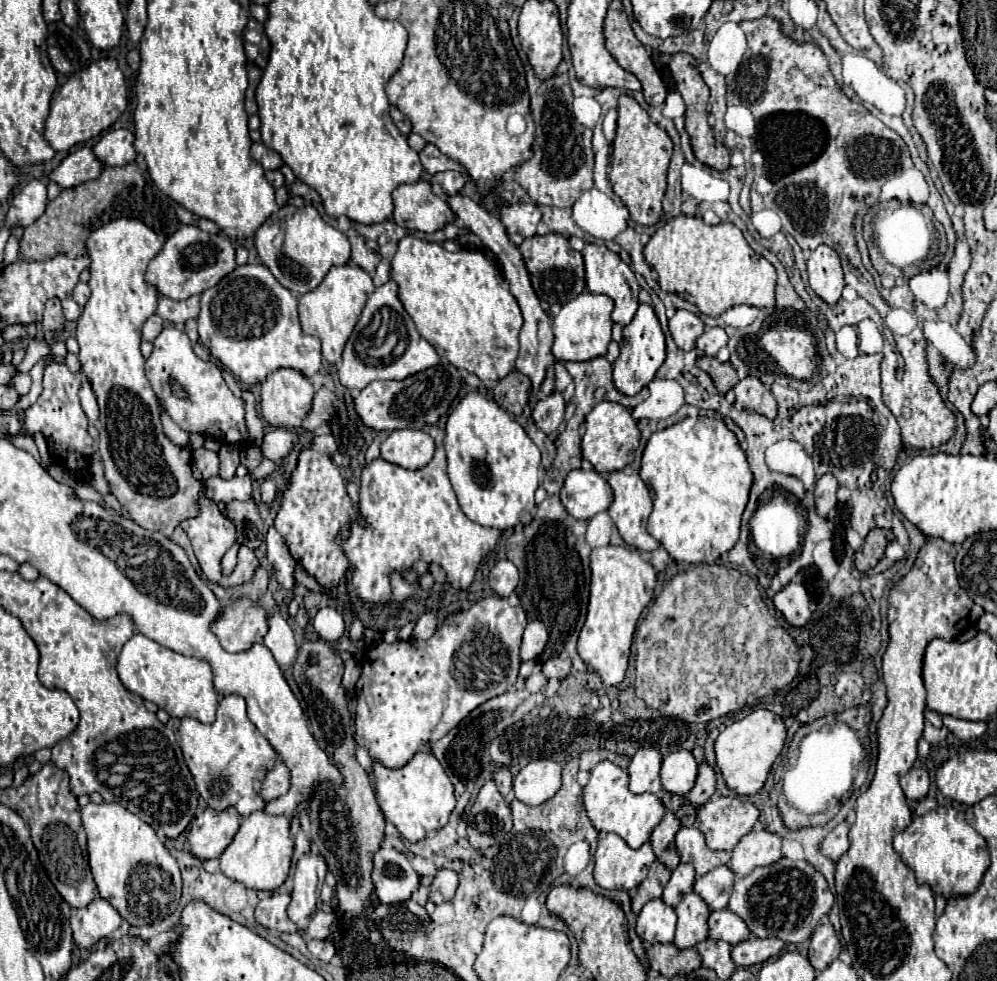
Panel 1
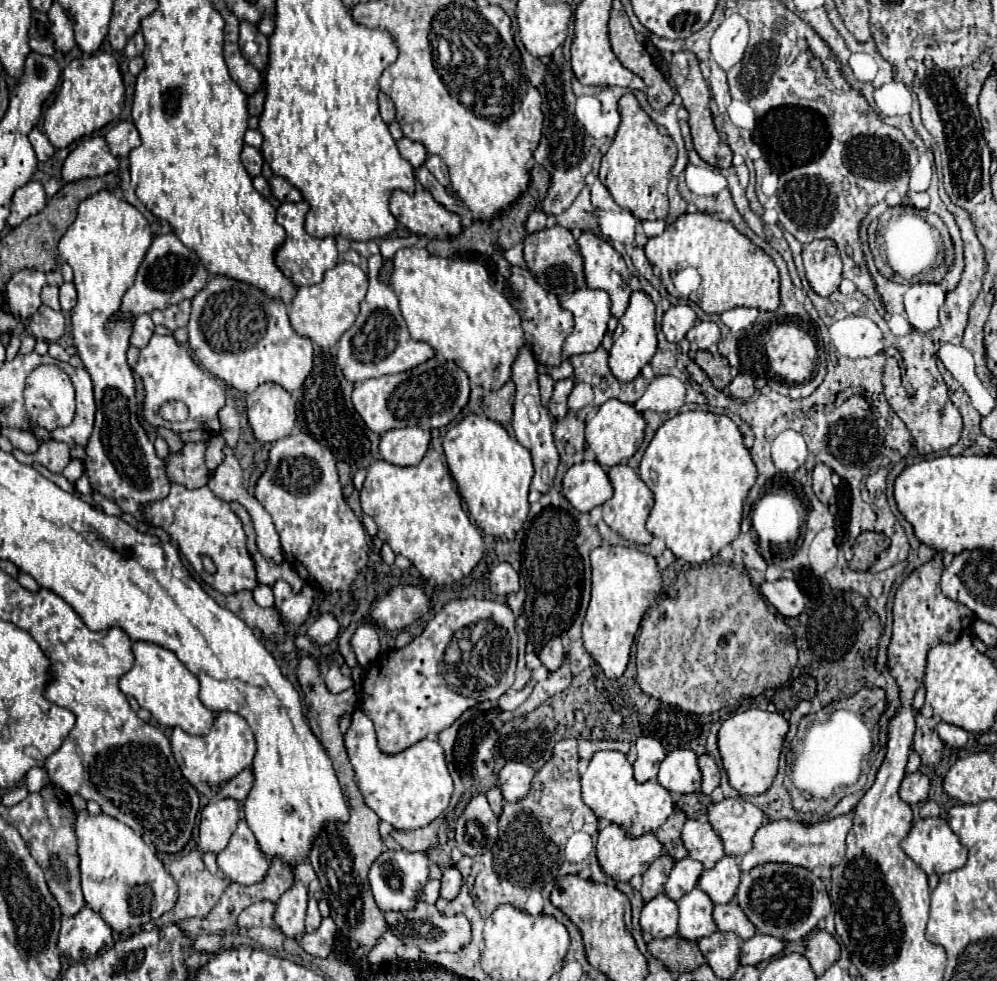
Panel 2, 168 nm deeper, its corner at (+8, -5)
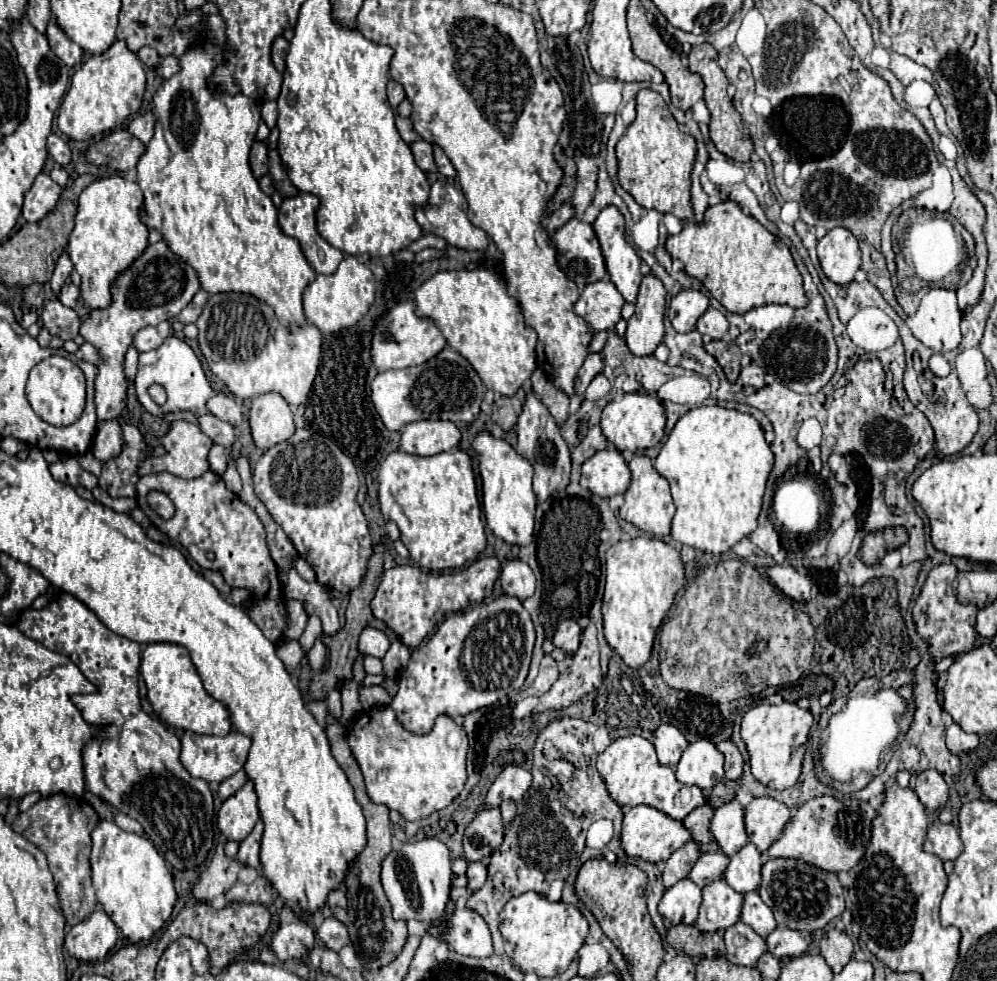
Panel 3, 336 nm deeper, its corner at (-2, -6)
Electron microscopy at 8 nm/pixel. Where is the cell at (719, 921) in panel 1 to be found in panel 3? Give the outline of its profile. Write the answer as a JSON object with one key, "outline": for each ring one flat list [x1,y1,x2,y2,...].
{"outline":[[750,891,744,895,740,921,750,925,760,937,766,937,770,931,776,929,776,921,774,921,772,911,762,903,762,899,756,891]]}

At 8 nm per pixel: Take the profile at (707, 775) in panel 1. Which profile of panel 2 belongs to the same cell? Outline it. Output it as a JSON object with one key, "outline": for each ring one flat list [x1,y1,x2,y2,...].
{"outline":[[704,752,698,758,698,764,700,764,700,770,702,770,702,792,710,794,720,784,720,768,708,752]]}

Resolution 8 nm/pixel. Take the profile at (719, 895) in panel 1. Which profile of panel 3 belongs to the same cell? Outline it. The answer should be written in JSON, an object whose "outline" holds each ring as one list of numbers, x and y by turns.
{"outline":[[746,843,728,863,724,871,724,881,738,893,756,891,760,883,760,853,752,843]]}

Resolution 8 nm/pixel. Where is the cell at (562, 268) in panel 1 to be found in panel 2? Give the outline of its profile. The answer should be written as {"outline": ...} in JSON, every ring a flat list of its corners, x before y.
{"outline":[[552,226,536,234,528,234,524,240,524,260,526,260,526,266,532,270,532,274,538,278,538,282,542,284,542,288,558,296,564,296,566,292,572,294,586,284,584,262,580,258,578,244,572,232,564,226]]}

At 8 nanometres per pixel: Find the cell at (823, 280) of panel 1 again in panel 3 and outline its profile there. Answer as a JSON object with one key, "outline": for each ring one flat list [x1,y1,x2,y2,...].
{"outline":[[844,227,828,231,818,241,818,259,824,275,844,287,854,279,854,273,860,269,860,249,856,237]]}

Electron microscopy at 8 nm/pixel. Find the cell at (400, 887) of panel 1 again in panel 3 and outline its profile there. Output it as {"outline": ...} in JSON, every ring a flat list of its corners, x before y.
{"outline":[[438,839,408,841,400,849,388,853,382,863,382,887,392,905,392,917,410,921,434,921,444,915,450,903,450,885,452,885,452,863,448,847]]}

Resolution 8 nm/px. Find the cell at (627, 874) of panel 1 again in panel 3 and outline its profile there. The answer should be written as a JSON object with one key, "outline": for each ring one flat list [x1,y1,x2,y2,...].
{"outline":[[630,807,630,809,624,809,620,847,632,859,644,859,644,861,650,861,650,863,662,863,676,849,684,847,688,841,690,841,690,833,682,827,682,823,670,819,662,811,656,811,652,807]]}

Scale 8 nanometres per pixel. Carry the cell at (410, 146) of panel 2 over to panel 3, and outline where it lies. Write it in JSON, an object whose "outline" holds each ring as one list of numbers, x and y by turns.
{"outline":[[396,115,396,127,398,127,398,133,400,133,400,137,408,143,408,145,412,145,412,143,416,143,416,141,420,141,420,135,412,129,412,123,410,123,410,119,402,119,402,117,398,117]]}

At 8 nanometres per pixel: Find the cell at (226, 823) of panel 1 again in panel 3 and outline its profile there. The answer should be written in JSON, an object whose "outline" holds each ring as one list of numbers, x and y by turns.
{"outline":[[250,781,236,791,230,799,226,799,218,811,218,829,228,841,240,843,260,819,256,807,256,795]]}

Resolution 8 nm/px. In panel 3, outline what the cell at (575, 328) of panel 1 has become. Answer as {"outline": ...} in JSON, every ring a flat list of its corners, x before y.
{"outline":[[600,279,598,283,590,283,582,291,580,299,574,305,574,313,590,325,592,333,600,333,616,327,616,323,622,319,622,305,624,299,614,283,610,283,608,279]]}

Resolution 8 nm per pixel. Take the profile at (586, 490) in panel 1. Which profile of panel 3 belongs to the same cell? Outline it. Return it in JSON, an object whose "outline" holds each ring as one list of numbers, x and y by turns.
{"outline":[[608,447,598,451,582,465,580,485,592,495,610,499,622,495,630,485,630,469,618,449]]}

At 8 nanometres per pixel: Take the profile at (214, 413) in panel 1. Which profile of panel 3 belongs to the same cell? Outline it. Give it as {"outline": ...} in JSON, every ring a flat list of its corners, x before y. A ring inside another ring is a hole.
{"outline":[[170,335,158,349,140,353,140,363,138,363,138,373,136,373,136,395,142,407,154,417,164,417,166,413,192,413,196,417,202,417,210,413,206,403,210,397,216,395,216,391,212,389,212,383,206,377,202,363,196,357,196,353,190,349,190,345,186,345,176,335],[150,385,162,385,166,389,168,401,162,407,156,405,152,397,148,395]]}

